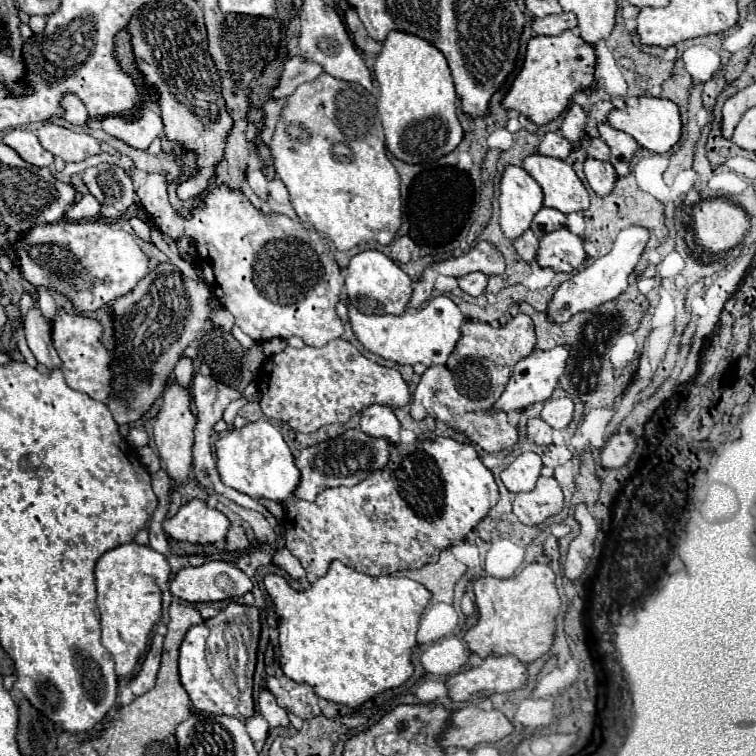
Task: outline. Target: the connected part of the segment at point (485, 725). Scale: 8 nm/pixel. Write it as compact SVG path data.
M468 705L452 715L452 727L440 739L440 743L442 747L472 749L480 743L496 743L512 731L514 725L508 721L504 713L496 709L482 711L474 705Z

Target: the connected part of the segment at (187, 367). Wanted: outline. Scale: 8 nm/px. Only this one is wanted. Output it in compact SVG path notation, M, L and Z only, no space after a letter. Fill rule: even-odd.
M182 357L174 369L174 381L178 385L182 385L184 389L190 389L190 383L192 383L192 377L194 377L194 371L192 371L192 361Z

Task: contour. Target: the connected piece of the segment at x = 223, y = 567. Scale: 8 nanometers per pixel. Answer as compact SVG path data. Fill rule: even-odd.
M206 561L200 567L180 569L170 581L170 591L188 603L240 599L252 591L252 581L232 563Z

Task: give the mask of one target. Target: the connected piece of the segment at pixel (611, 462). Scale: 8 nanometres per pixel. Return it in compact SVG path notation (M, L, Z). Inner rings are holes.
M628 431L614 433L610 441L604 445L604 451L600 453L600 463L602 467L608 469L618 469L624 467L630 461L630 455L636 449L636 441Z

